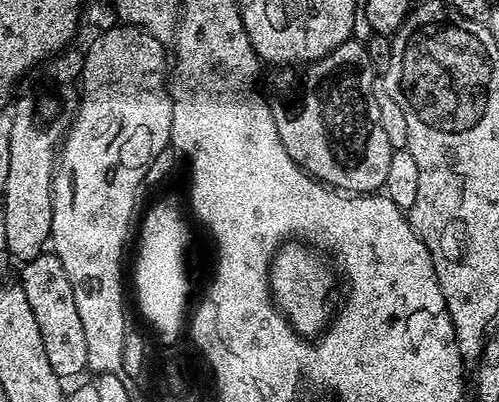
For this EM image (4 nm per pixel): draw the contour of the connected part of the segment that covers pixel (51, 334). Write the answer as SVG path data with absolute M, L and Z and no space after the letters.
M46 251L34 259L23 262L19 280L26 291L26 299L30 302L30 309L34 311L34 319L38 322L38 331L42 331L42 345L46 347L46 359L50 359L50 367L62 379L76 377L80 372L88 369L88 355L86 351L86 330L82 327L82 318L78 315L78 306L74 303L74 287L70 287L70 279L66 275L66 267L62 267L62 259L55 253Z

